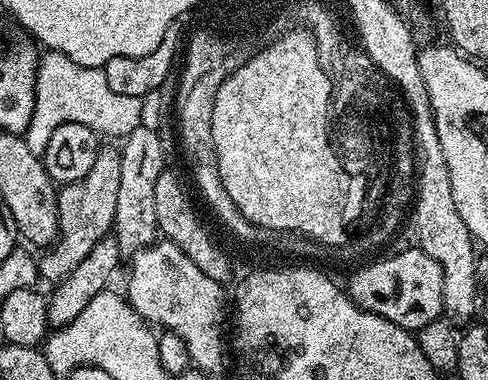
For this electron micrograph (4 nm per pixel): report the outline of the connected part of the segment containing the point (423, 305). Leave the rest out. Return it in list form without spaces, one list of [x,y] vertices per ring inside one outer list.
[[[412,246],[390,259],[377,259],[359,268],[349,279],[347,294],[365,311],[387,317],[387,321],[399,325],[404,331],[415,333],[423,329],[423,325],[431,325],[431,321],[442,318],[443,269],[435,257],[427,257],[420,246]]]

